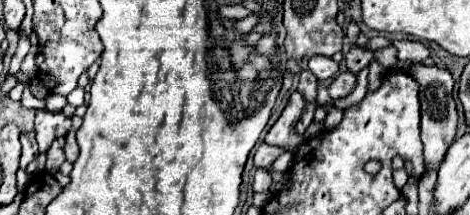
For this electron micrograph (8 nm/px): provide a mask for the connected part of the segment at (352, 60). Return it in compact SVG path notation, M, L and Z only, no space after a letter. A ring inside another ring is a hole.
M353 47L345 55L345 65L351 73L359 73L363 67L367 67L373 61L373 51L367 51L363 47Z

